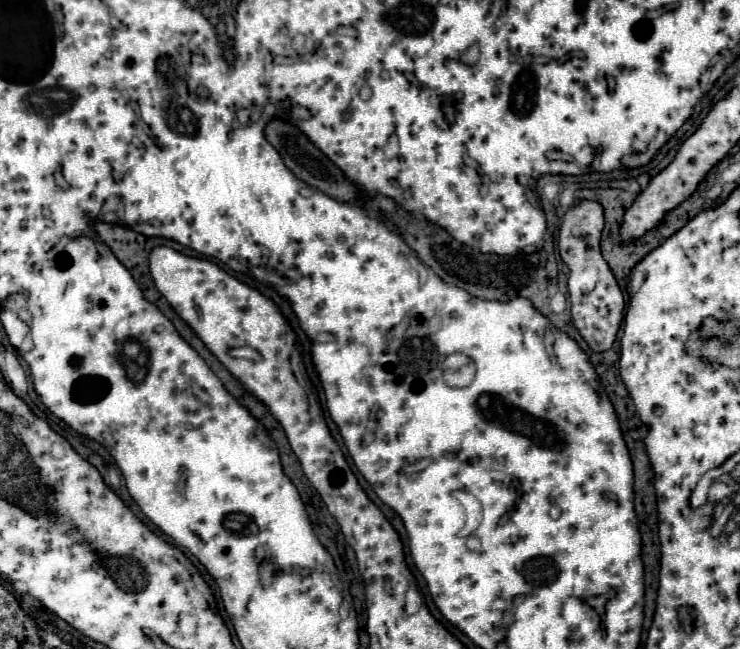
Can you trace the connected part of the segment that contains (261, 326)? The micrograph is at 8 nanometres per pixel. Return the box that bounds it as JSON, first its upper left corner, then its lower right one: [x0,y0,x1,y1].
[150,246,410,590]

